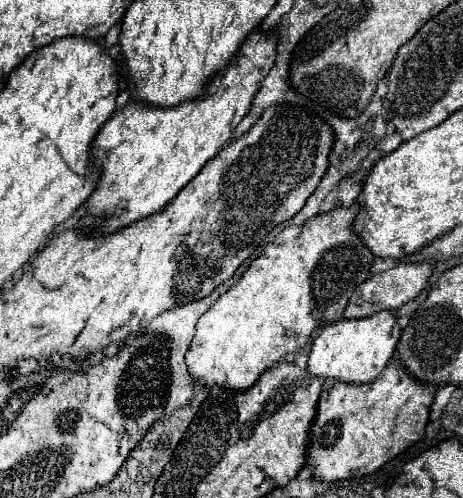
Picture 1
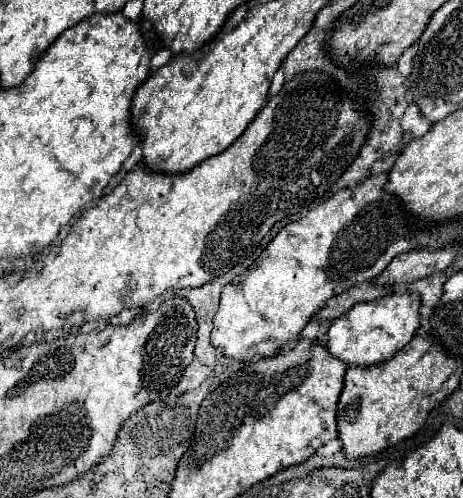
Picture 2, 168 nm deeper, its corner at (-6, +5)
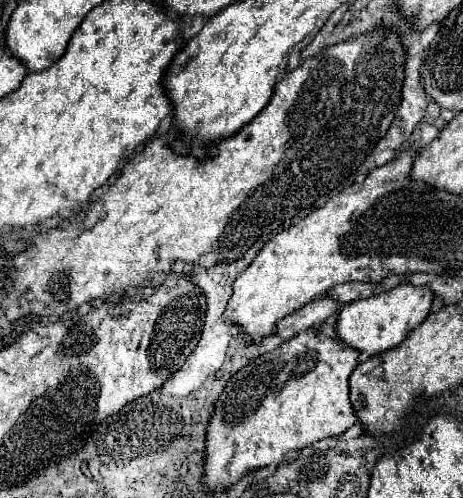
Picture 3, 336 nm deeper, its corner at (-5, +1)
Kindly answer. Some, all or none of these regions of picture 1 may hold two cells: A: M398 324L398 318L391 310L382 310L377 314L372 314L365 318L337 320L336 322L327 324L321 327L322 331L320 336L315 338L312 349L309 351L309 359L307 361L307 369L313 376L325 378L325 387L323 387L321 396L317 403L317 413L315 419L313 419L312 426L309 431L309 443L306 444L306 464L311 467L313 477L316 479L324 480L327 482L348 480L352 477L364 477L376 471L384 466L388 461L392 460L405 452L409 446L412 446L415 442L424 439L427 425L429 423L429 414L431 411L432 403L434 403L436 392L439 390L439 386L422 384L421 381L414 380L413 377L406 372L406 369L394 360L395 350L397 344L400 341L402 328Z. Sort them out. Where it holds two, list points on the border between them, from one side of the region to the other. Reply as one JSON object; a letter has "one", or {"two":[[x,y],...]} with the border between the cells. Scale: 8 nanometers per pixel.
{"A":{"two":[[393,360],[383,368],[377,377],[363,384],[350,384],[330,378],[326,380]]}}

